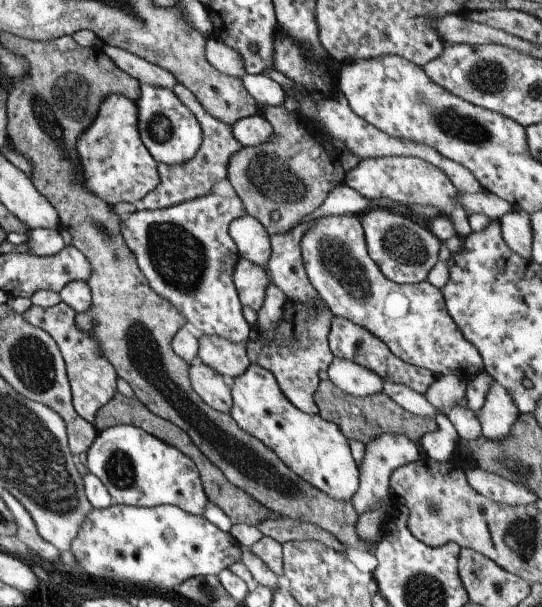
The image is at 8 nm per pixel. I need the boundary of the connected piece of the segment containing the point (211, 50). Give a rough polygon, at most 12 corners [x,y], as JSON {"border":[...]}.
{"border":[[208,39],[205,55],[222,74],[243,77],[242,55],[223,40]]}

